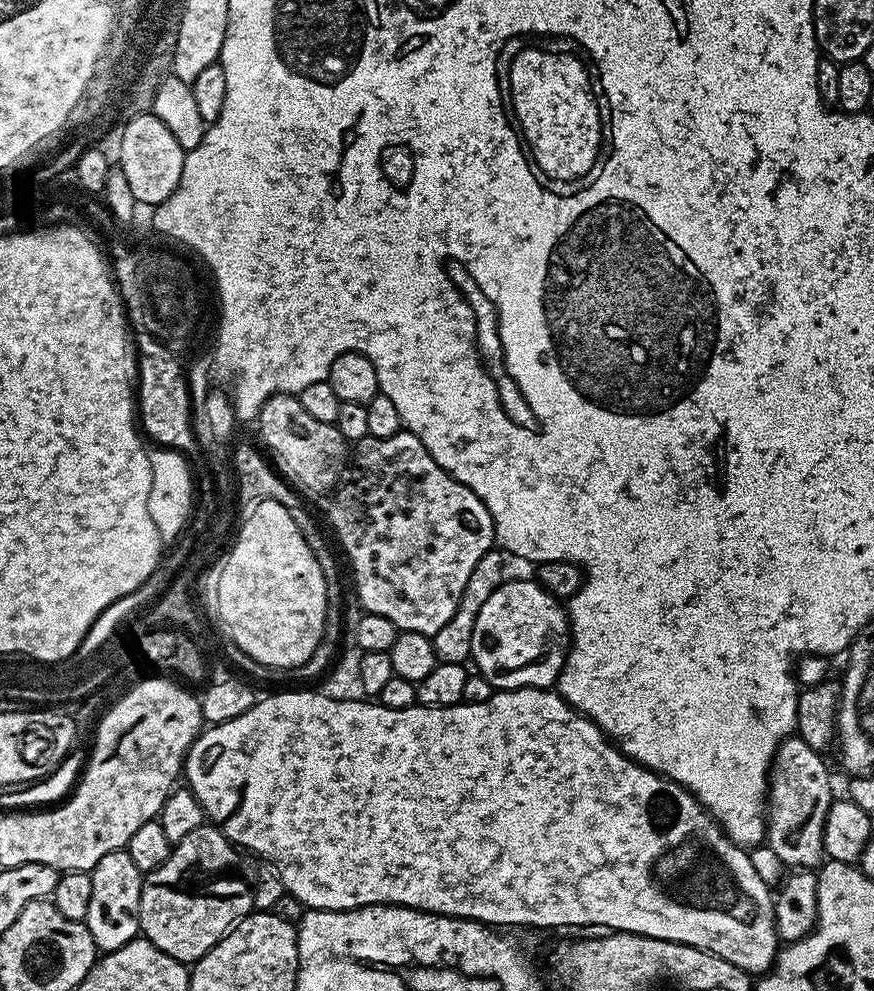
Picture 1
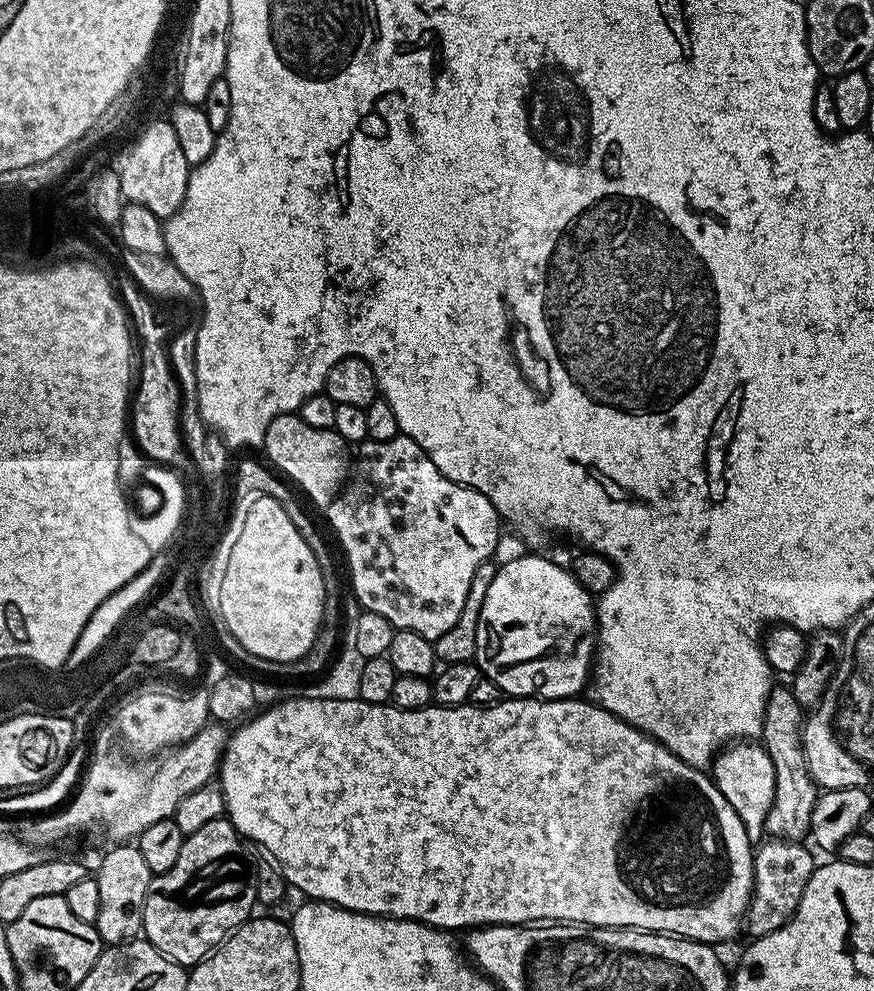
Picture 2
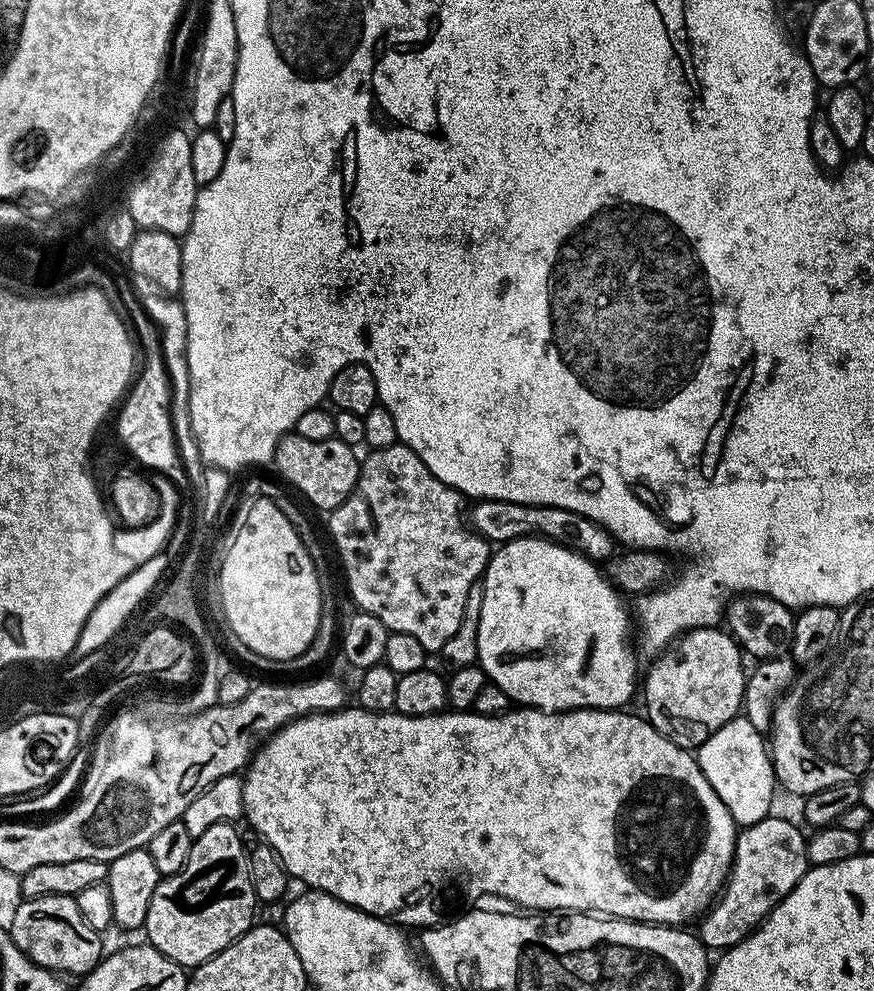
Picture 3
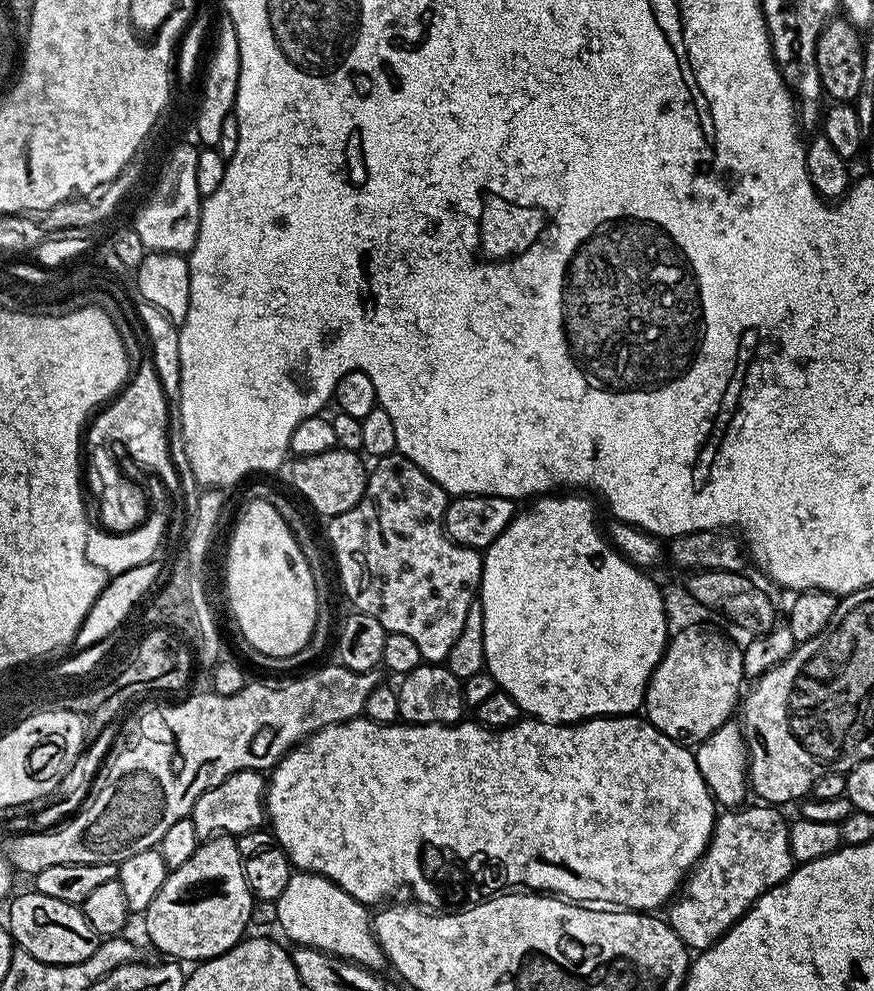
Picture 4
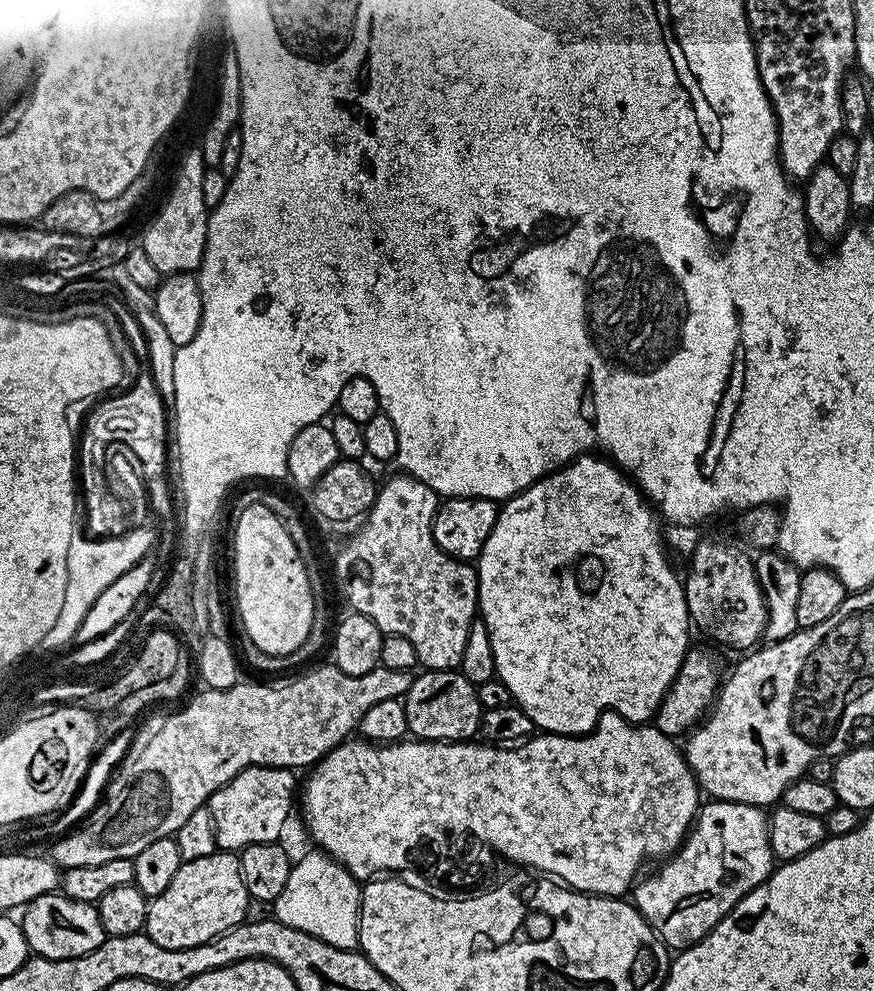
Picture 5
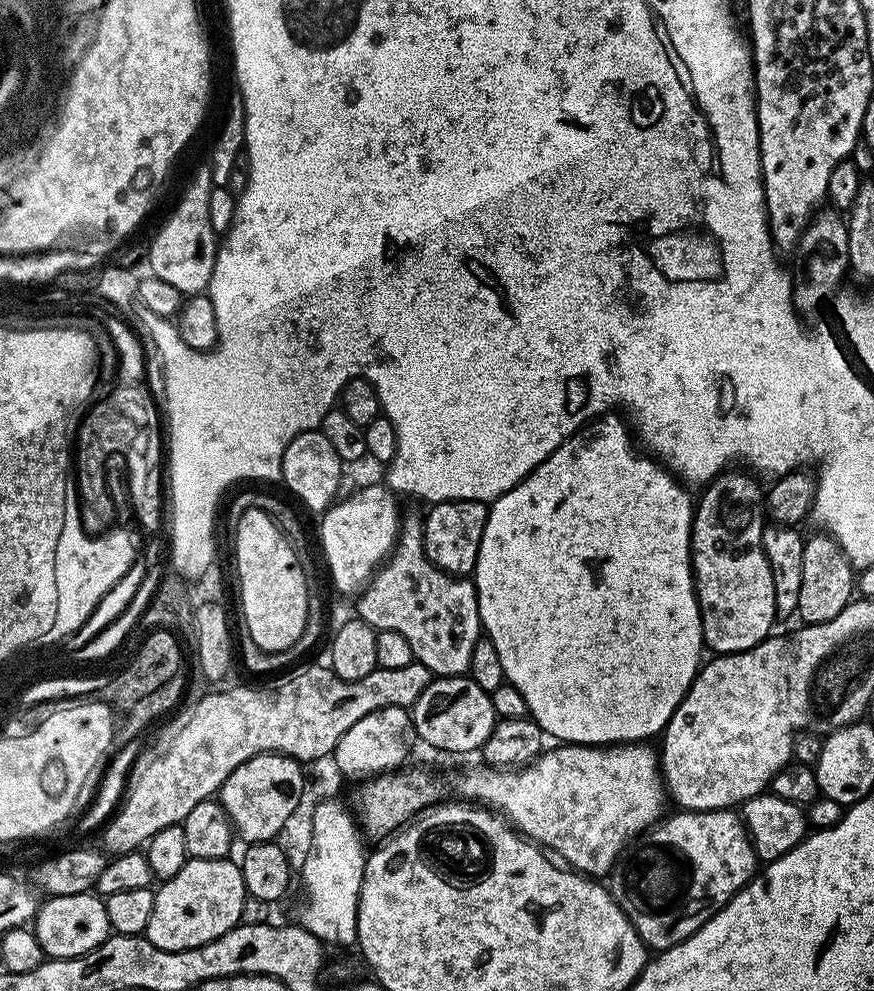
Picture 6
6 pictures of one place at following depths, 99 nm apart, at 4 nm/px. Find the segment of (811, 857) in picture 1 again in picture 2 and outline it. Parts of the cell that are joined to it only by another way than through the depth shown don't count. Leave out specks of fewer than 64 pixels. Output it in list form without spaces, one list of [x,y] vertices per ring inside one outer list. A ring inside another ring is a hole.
[[[773,687],[764,711],[764,725],[759,739],[774,766],[774,798],[765,820],[767,835],[781,840],[803,841],[809,835],[811,814],[818,797],[818,786],[812,781],[804,754],[804,722],[806,716],[794,698],[791,687]]]

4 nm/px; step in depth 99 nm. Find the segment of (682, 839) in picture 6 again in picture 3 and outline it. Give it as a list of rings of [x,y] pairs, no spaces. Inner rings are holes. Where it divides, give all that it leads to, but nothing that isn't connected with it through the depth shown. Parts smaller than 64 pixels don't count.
[[[771,814],[760,822],[741,827],[736,837],[732,871],[724,890],[698,920],[698,935],[705,948],[727,950],[742,942],[772,913],[774,906],[798,886],[809,867],[808,840],[800,833],[798,825]]]

